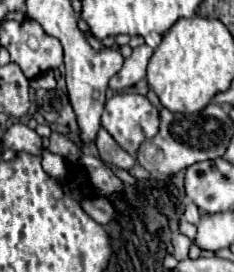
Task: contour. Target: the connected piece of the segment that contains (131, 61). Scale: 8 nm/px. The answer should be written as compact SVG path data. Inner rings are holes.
M146 43L140 45L140 47L136 47L136 49L132 49L132 53L124 59L122 69L110 79L108 87L112 91L116 91L116 93L124 91L128 87L134 87L140 79L146 77L146 65L148 65L152 53L154 53L152 47L148 47Z

